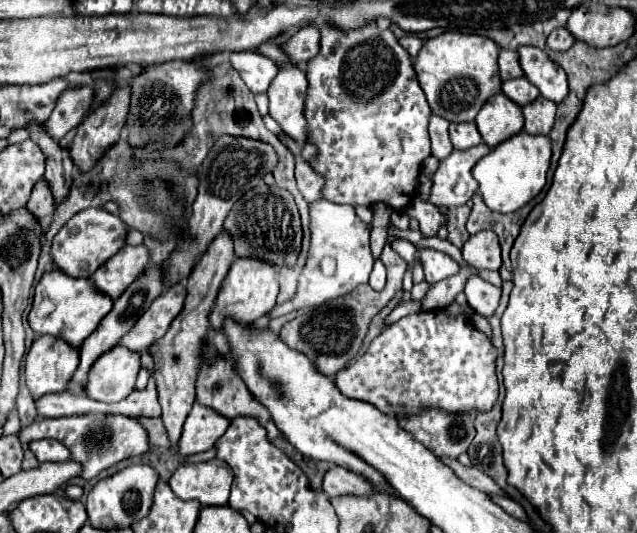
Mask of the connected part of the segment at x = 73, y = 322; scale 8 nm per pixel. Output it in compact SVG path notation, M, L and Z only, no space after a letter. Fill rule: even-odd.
M59 269L43 273L41 281L35 287L35 297L33 297L33 309L27 317L31 329L39 335L53 335L61 337L65 343L71 347L79 349L83 341L95 331L99 321L111 311L113 299L95 291L91 279L71 279L63 275ZM41 305L51 305L51 313L41 313Z

